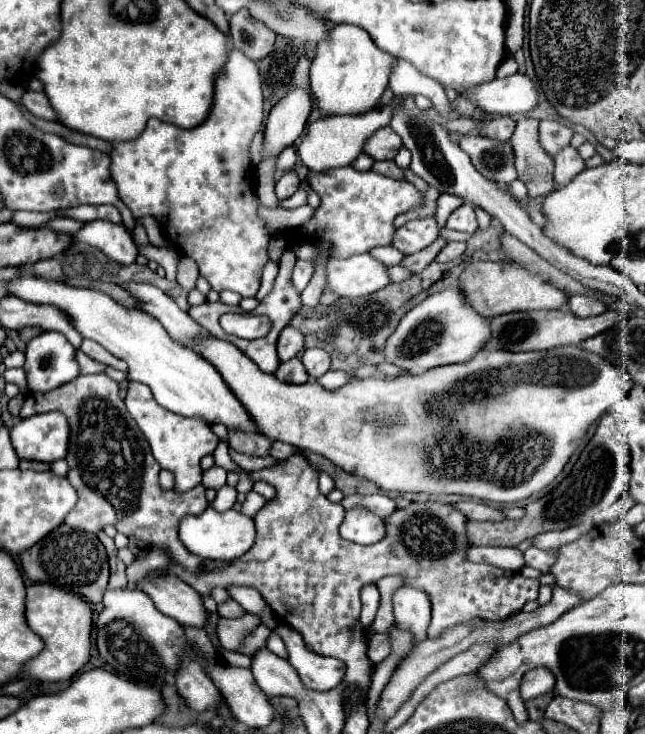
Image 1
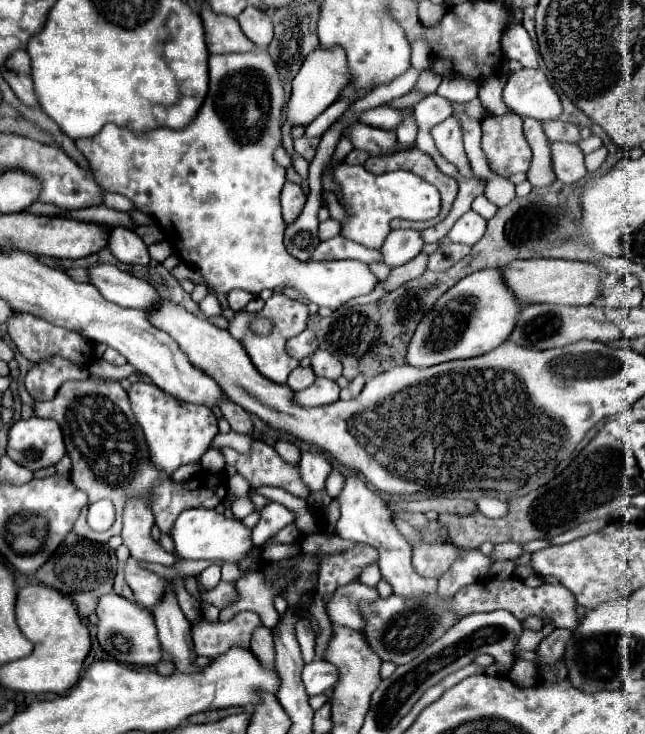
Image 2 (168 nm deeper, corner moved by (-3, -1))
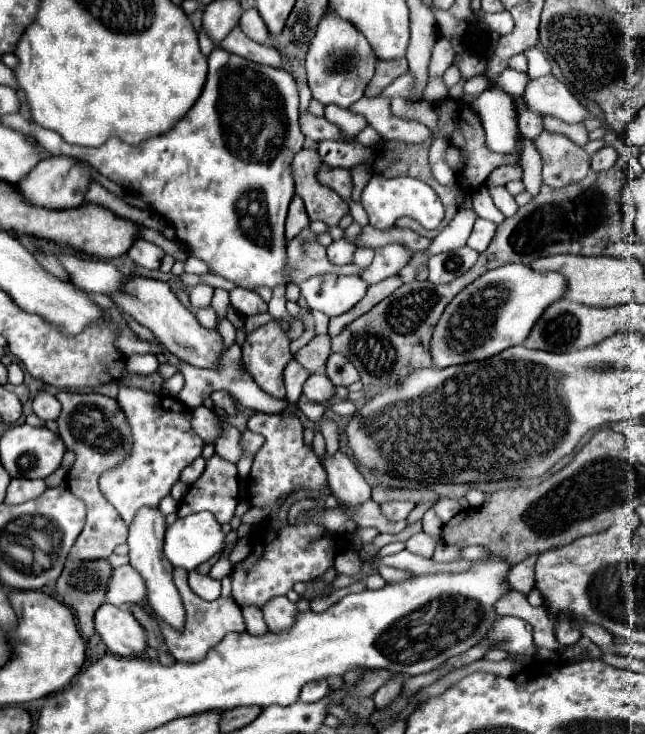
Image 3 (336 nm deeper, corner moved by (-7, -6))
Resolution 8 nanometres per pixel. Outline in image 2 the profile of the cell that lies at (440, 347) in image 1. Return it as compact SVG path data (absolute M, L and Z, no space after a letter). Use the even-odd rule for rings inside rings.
M480 270L462 278L456 286L444 292L434 308L420 320L406 352L406 364L428 368L450 360L476 358L488 354L508 340L520 304L504 286L500 270Z

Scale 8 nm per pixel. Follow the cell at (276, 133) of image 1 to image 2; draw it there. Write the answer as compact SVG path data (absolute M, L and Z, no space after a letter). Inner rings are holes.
M316 48L308 62L300 68L296 78L292 80L292 94L286 102L286 120L292 126L308 126L318 114L322 114L336 98L340 96L342 88L348 84L348 74L344 74L344 50L320 50Z

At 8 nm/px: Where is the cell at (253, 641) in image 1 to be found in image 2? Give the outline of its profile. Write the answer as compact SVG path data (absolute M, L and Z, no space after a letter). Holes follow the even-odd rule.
M240 612L230 622L200 622L200 626L192 626L192 638L194 638L194 650L198 656L216 658L224 652L228 652L232 646L250 648L252 630L260 628L262 620L258 614L252 612Z

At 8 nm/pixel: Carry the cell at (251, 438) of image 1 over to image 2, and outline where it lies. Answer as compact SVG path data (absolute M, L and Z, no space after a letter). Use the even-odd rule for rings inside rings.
M224 402L224 404L220 404L220 410L222 410L224 418L230 422L230 426L232 426L234 432L246 434L246 436L254 436L252 418L250 418L250 414L244 408L240 408L234 402Z

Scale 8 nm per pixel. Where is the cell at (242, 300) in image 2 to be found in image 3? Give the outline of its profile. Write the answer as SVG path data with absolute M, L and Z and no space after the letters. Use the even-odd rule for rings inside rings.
M236 287L230 291L230 305L244 317L268 311L268 303L260 295L242 287Z

